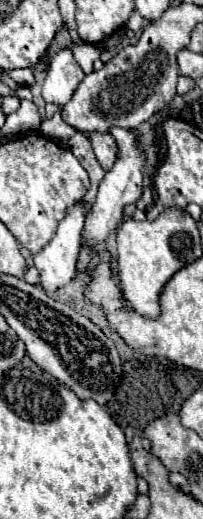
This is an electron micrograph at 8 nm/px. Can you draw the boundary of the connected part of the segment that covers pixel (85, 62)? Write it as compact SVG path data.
M75 44L73 46L73 56L79 62L79 66L83 68L85 74L93 72L93 62L99 58L99 48L91 46L91 44Z

